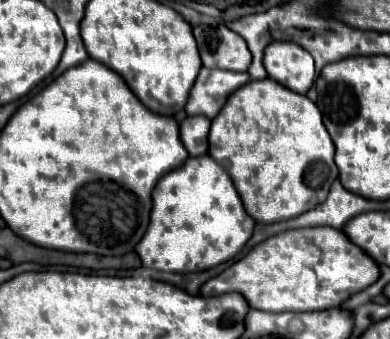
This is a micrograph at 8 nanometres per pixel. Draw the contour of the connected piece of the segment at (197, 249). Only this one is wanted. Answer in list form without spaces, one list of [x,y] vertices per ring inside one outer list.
[[[209,155],[189,157],[181,169],[173,169],[155,185],[149,229],[135,251],[149,269],[203,271],[235,257],[253,235],[253,225],[227,171]]]

